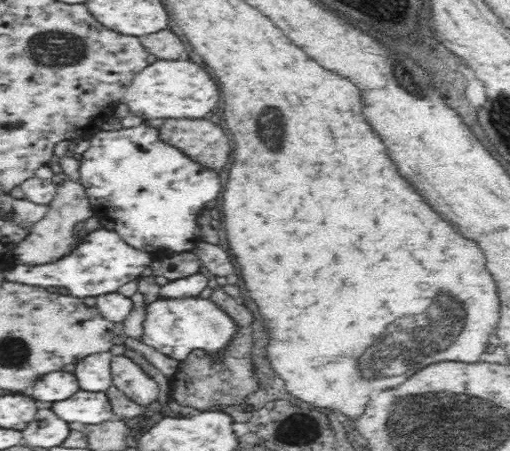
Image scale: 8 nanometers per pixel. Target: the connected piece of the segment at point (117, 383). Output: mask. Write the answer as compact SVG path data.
M114 356L111 361L113 385L128 399L144 406L156 406L158 384L138 364L126 356Z

